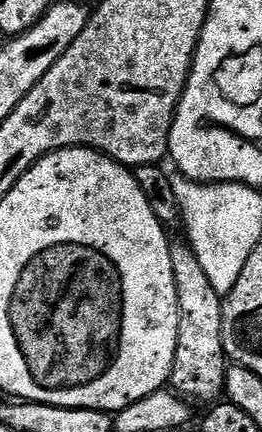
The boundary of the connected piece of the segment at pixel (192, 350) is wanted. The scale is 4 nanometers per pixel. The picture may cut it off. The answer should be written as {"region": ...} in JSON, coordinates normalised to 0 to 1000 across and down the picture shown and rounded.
{"region":[[[653,569],[664,648],[679,664],[683,718],[710,738],[676,741],[687,762],[679,815],[664,838],[656,896],[698,926],[744,924],[756,933],[802,933],[813,924],[851,921],[866,903],[863,877],[863,787],[847,769],[855,743],[855,692],[809,669],[779,613],[744,595],[721,569]]]}

